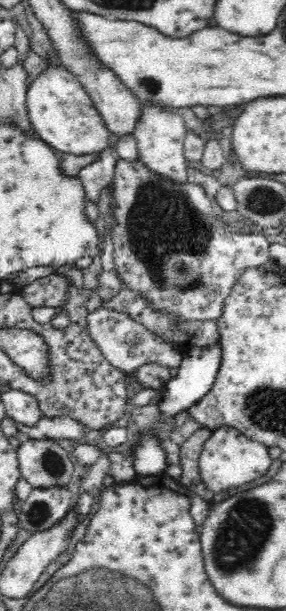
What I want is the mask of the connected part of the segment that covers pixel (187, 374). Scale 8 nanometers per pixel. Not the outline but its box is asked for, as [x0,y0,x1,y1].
[158,341,221,418]

